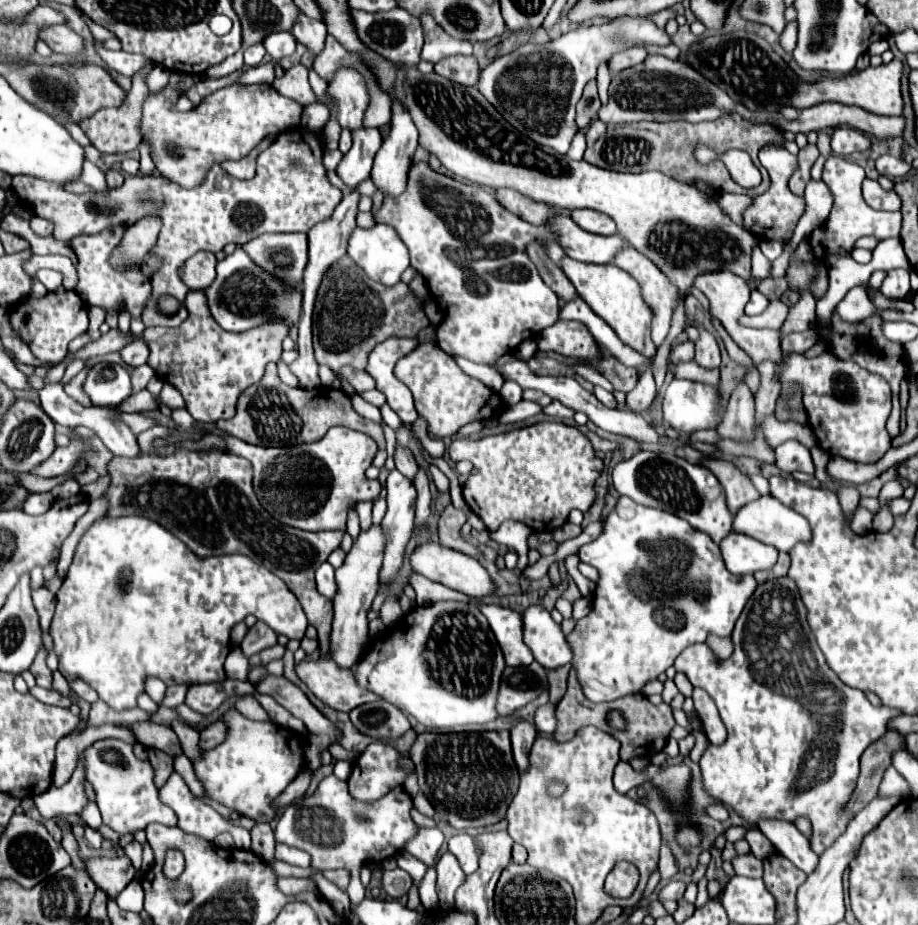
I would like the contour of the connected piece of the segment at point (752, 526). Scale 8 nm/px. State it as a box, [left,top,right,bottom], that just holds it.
[733,494,811,552]

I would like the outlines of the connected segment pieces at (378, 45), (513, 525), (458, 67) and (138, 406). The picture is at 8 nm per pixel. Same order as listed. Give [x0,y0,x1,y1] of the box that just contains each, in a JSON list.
[[349,8,423,66],[491,521,532,571],[435,56,479,84],[119,390,157,412]]

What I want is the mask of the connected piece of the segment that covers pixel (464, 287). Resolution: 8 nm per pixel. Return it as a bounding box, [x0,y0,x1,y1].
[373,162,559,366]

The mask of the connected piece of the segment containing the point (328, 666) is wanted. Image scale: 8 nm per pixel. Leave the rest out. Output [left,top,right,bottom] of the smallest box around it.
[295,660,381,712]

